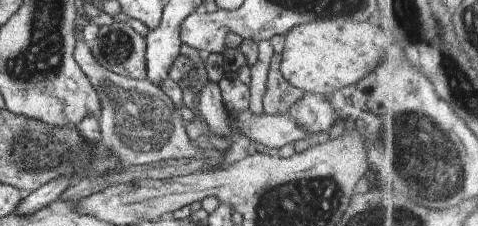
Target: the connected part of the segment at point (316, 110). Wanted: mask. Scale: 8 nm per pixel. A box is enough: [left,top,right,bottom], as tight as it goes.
[288,92,337,135]

